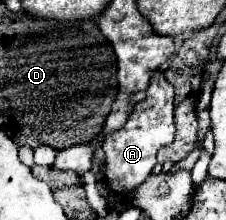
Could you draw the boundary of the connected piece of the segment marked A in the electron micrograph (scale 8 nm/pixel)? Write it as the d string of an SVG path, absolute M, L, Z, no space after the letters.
M158 70L150 78L150 84L146 88L146 100L138 102L134 106L134 112L130 112L126 124L118 132L110 132L110 136L104 138L102 150L106 154L104 160L104 182L114 194L128 196L138 188L156 166L156 152L160 146L166 146L174 140L174 88L166 82L164 74Z

